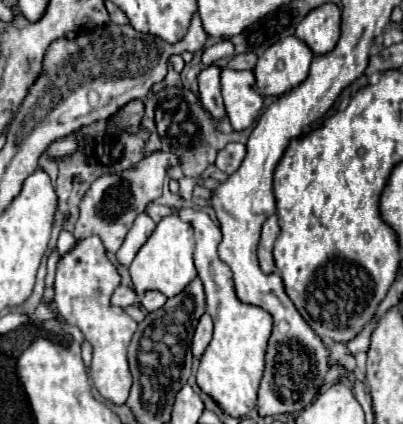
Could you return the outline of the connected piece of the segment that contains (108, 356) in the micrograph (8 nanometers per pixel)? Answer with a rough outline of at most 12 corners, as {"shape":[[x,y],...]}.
{"shape":[[100,237],[60,257],[54,301],[92,345],[100,395],[126,403],[136,321]]}

